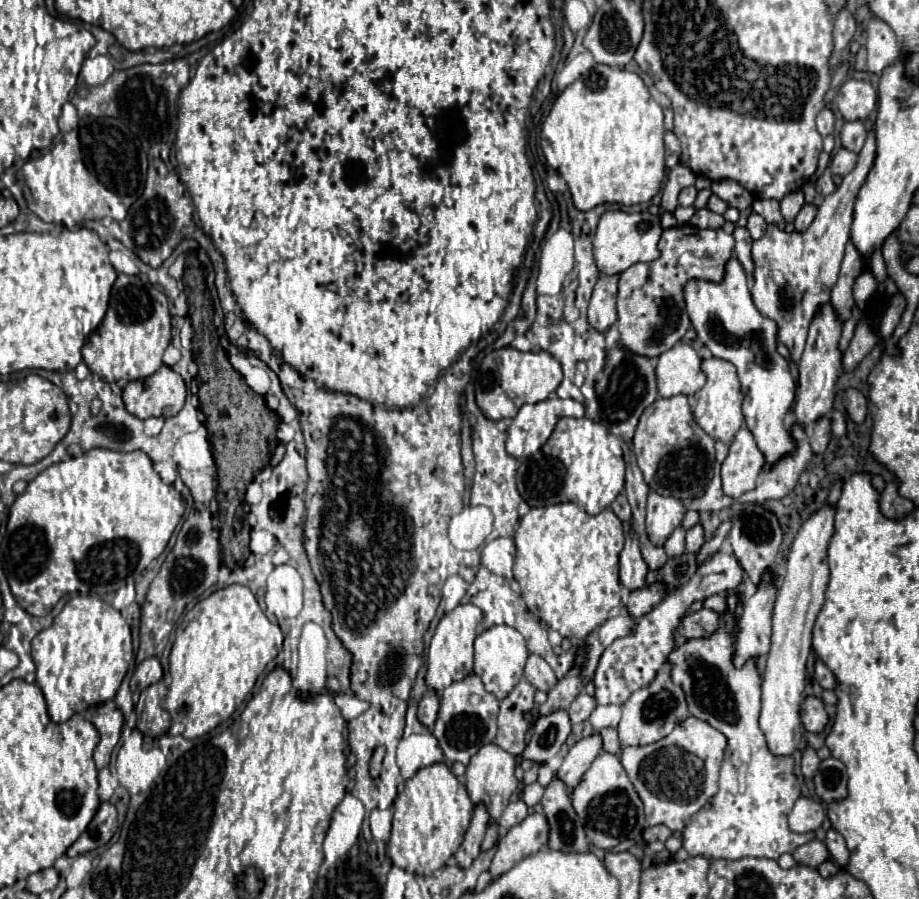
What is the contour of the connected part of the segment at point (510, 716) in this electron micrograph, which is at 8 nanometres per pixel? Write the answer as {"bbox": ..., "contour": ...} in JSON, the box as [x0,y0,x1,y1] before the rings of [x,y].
{"bbox":[495,679,535,755],"contour":[[[521,679],[515,689],[501,701],[501,711],[497,717],[497,737],[495,743],[509,751],[511,755],[521,755],[525,749],[525,731],[527,731],[527,719],[525,713],[533,711],[535,689],[527,679]]]}

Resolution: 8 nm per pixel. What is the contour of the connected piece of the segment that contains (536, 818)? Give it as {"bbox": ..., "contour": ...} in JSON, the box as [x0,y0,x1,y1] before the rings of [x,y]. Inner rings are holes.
{"bbox":[489,813,549,879],"contour":[[[531,813],[519,825],[511,827],[497,845],[497,853],[489,869],[491,877],[497,879],[497,875],[509,871],[509,867],[525,859],[525,855],[535,855],[543,849],[547,845],[547,833],[549,825],[543,813]]]}

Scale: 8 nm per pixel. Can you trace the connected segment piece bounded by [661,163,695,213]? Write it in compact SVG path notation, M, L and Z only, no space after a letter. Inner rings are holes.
M675 165L671 171L669 171L669 177L667 177L667 183L663 187L663 201L661 201L661 207L669 213L673 213L679 205L677 197L679 197L679 191L693 185L695 183L695 173L689 171L685 165Z

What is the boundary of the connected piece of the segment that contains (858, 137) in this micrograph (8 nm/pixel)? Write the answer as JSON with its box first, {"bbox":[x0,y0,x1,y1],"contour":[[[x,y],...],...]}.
{"bbox":[841,121,867,153],"contour":[[[851,121],[851,123],[845,123],[843,129],[841,129],[841,143],[845,149],[853,151],[853,153],[859,153],[865,139],[867,139],[867,129],[861,121]]]}

